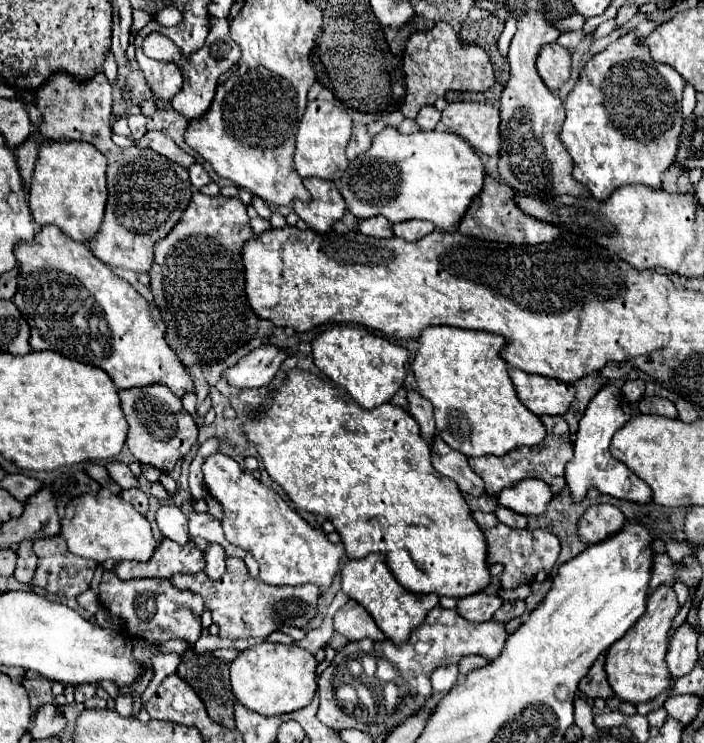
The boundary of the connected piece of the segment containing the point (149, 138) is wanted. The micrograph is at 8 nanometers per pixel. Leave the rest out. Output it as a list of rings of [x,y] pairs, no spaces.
[[[148,131],[148,133],[138,141],[138,145],[154,149],[156,153],[160,153],[160,155],[164,155],[164,157],[176,161],[176,163],[180,163],[182,167],[190,167],[190,165],[196,161],[192,155],[184,153],[166,133],[160,133],[160,131]]]

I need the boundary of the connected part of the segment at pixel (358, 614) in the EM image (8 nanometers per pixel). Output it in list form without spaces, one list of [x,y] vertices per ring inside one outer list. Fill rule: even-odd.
[[[352,599],[336,613],[334,627],[338,633],[348,637],[348,641],[360,641],[360,639],[384,641],[386,639],[380,627],[370,617],[370,613]]]

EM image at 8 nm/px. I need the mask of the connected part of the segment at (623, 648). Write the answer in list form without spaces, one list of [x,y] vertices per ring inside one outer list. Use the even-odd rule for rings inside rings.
[[[660,585],[658,589],[654,589],[648,599],[646,599],[646,613],[642,615],[642,619],[638,619],[632,627],[630,633],[626,633],[626,637],[622,637],[622,641],[614,643],[608,649],[606,655],[606,677],[610,687],[614,689],[616,697],[628,703],[644,703],[654,699],[656,695],[660,695],[668,683],[670,683],[670,671],[666,665],[666,639],[668,639],[668,629],[672,625],[674,615],[678,613],[680,605],[676,601],[676,593],[672,587],[668,585]]]

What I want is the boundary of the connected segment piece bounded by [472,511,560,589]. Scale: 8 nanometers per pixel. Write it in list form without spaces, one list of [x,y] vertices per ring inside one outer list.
[[[476,511],[476,513],[472,513],[472,517],[474,517],[476,525],[480,527],[480,531],[484,533],[484,539],[486,539],[486,549],[488,549],[486,561],[490,565],[494,565],[494,563],[504,565],[504,571],[500,575],[504,589],[516,589],[520,585],[542,583],[550,577],[554,563],[560,555],[560,541],[554,533],[544,531],[544,529],[536,529],[536,531],[512,529],[512,527],[500,523],[494,513]]]

